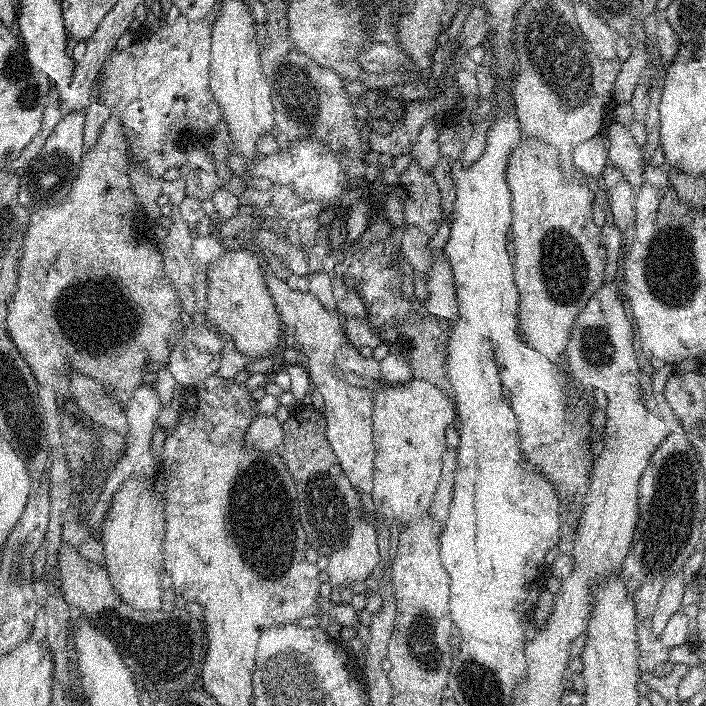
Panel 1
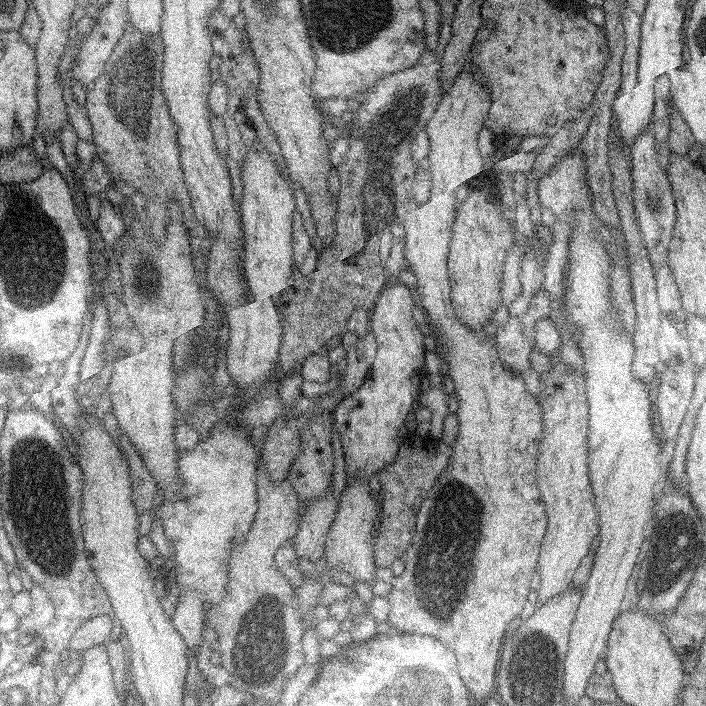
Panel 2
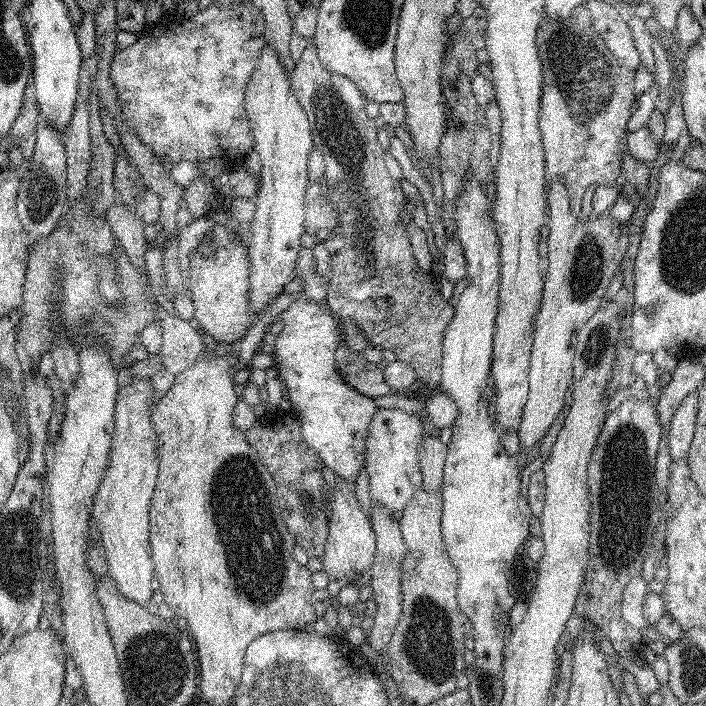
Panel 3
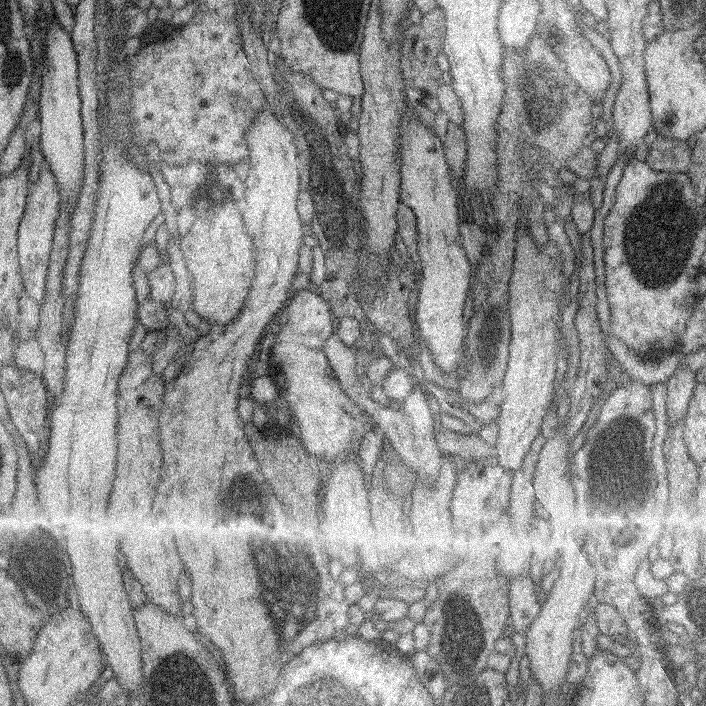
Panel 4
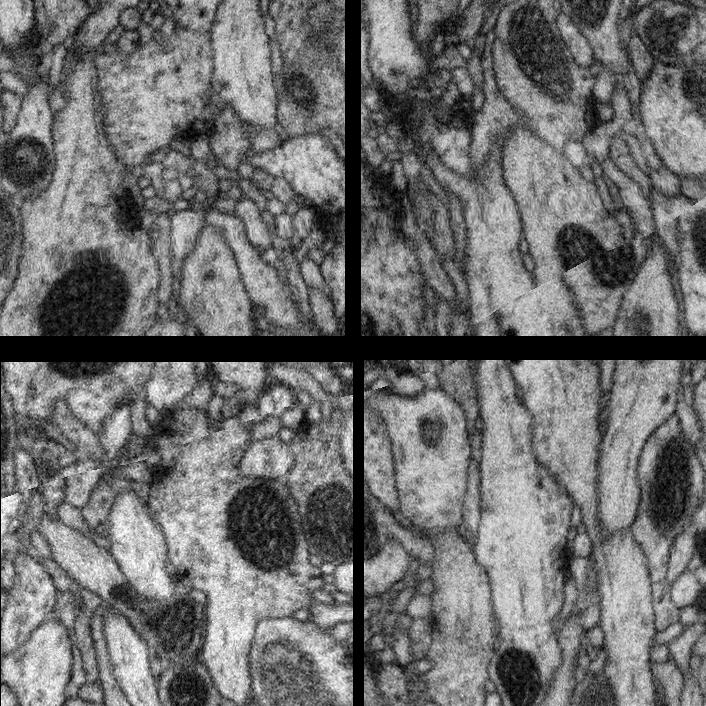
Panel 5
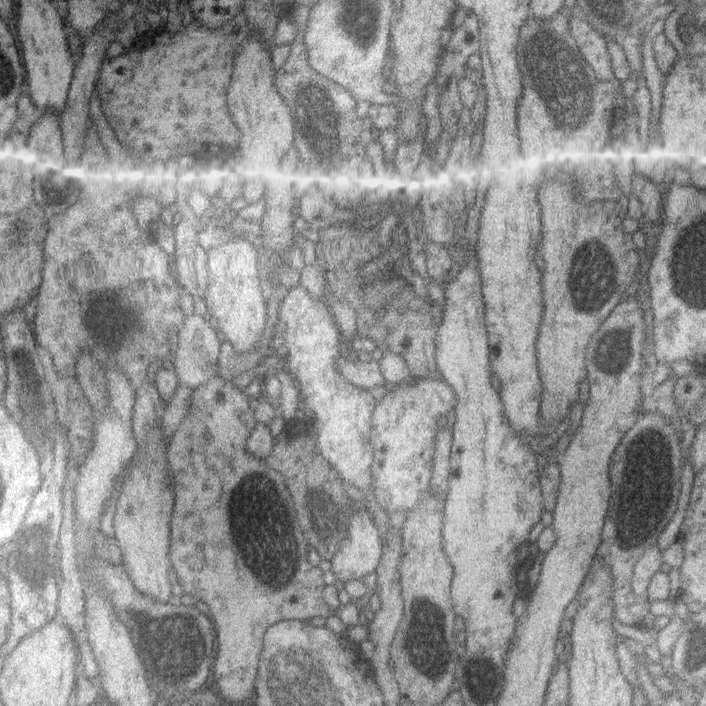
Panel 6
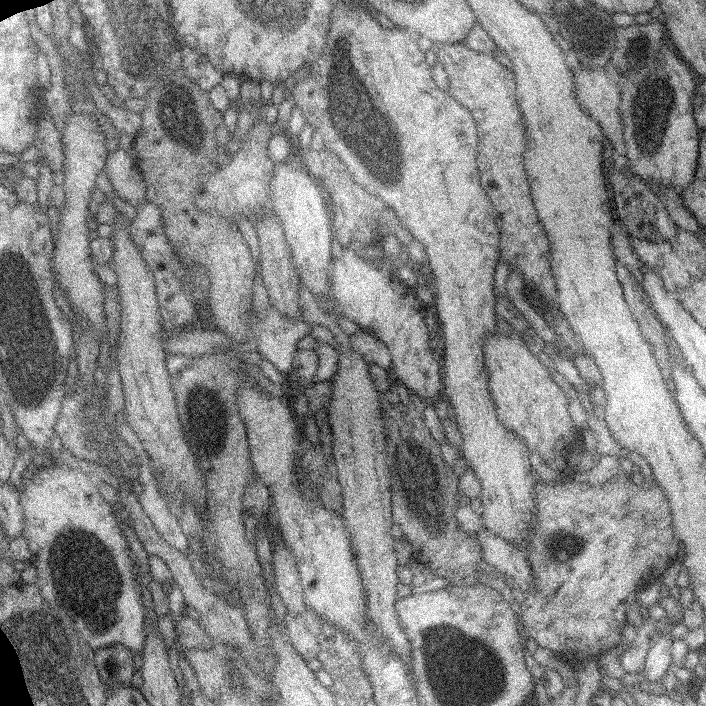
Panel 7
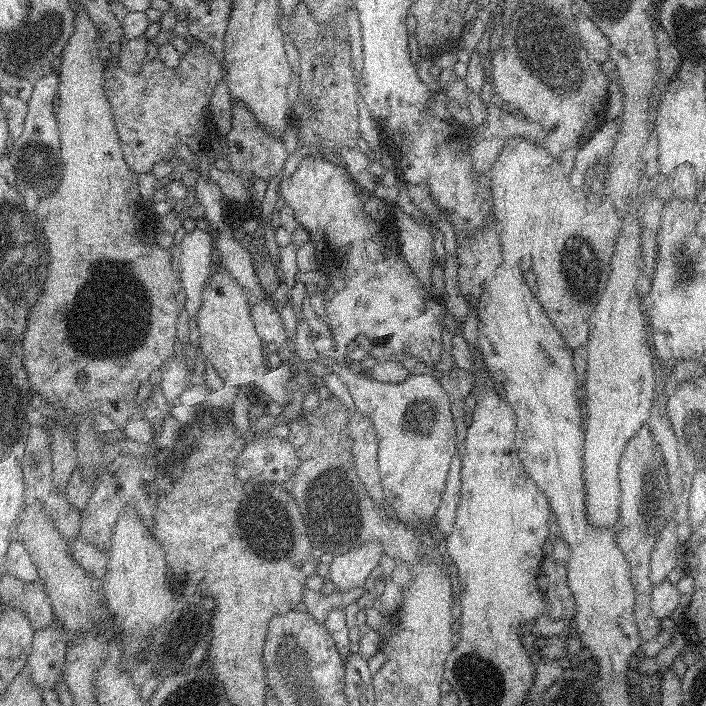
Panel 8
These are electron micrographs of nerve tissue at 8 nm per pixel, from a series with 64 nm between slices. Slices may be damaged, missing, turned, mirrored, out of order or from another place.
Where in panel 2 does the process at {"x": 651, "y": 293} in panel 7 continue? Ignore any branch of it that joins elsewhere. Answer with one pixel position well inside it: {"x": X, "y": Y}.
{"x": 654, "y": 205}

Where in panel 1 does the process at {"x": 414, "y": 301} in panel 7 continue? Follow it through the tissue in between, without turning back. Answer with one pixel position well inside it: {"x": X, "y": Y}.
{"x": 350, "y": 410}

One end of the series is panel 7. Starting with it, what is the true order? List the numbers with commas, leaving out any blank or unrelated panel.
7, 4, 2, 3, 6, 1, 5, 8

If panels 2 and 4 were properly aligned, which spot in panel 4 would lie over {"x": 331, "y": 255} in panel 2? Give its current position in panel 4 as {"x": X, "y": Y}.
{"x": 382, "y": 253}

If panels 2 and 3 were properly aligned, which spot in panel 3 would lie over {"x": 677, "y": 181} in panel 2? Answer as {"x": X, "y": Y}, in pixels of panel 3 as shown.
{"x": 16, "y": 185}

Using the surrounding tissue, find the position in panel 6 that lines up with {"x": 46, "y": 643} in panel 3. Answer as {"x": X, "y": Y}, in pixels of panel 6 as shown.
{"x": 61, "y": 631}

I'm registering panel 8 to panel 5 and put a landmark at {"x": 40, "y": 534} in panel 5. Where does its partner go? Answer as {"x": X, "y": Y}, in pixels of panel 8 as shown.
{"x": 34, "y": 552}

